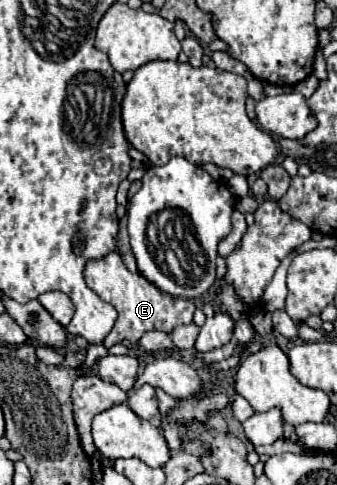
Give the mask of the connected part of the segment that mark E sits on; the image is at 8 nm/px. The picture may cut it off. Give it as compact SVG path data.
M116 251L108 253L106 257L102 257L98 261L88 261L86 269L84 269L84 277L86 277L86 285L102 301L114 305L114 309L118 311L116 325L110 331L110 335L106 337L104 345L116 345L124 339L128 339L130 343L138 343L140 337L148 331L166 331L166 333L170 333L176 325L192 323L192 315L194 315L196 307L190 299L172 297L168 293L162 293L158 287L154 287L140 273L130 273L126 269L126 265L122 263L122 257Z

